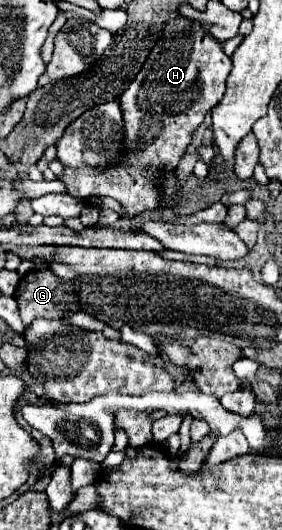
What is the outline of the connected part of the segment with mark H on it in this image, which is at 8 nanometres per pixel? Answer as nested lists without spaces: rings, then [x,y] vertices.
[[[187,18],[167,22],[143,68],[119,98],[125,124],[125,158],[107,166],[107,170],[65,168],[59,180],[65,184],[67,194],[83,202],[105,196],[115,198],[123,206],[123,218],[135,218],[145,210],[159,208],[163,174],[177,170],[193,132],[207,112],[221,102],[229,70],[229,56],[201,22]]]

